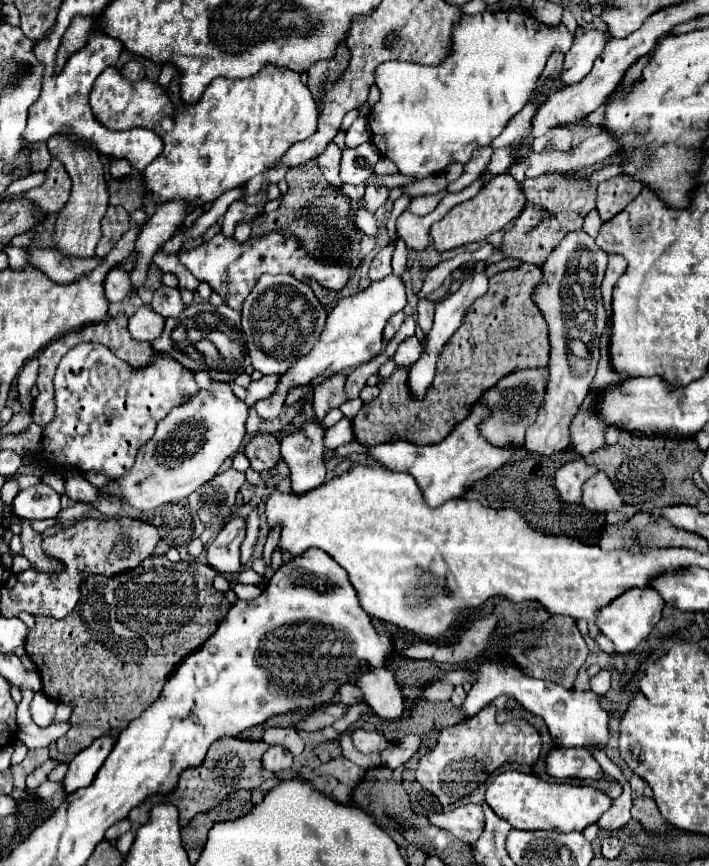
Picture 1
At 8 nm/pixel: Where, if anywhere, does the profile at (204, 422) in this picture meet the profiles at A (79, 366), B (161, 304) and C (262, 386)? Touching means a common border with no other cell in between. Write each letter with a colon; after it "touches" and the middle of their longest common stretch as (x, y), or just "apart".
A: touches (145, 443)
B: apart
C: touches (236, 395)

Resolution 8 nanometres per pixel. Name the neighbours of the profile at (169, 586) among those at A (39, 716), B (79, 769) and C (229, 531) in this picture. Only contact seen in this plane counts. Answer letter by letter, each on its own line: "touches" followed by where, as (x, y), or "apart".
A: touches (48, 697)
B: touches (95, 741)
C: touches (212, 568)

